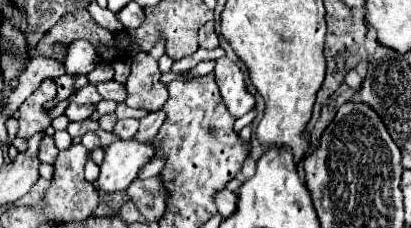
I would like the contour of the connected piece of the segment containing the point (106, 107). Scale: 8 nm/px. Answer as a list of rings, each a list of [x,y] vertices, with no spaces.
[[[101,100],[97,104],[96,110],[93,112],[90,119],[93,121],[98,121],[103,115],[113,113],[116,106],[117,104],[114,101]]]

